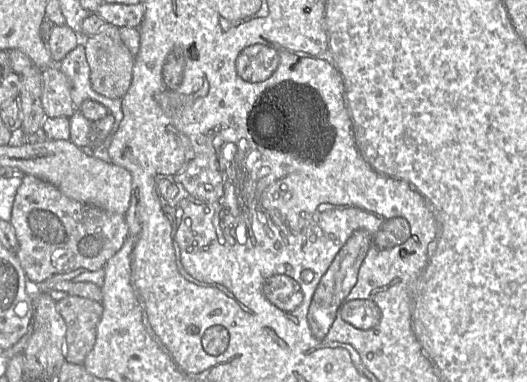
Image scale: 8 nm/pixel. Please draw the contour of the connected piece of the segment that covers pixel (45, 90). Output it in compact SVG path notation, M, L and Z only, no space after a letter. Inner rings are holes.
M56 64L42 70L42 107L49 118L70 118L75 112L69 80Z

